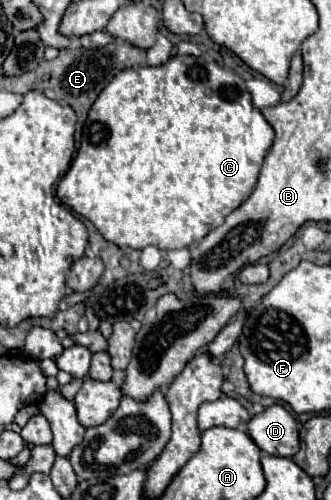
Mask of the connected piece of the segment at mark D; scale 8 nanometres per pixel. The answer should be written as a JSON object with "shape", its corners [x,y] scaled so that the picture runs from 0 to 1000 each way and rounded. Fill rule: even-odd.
{"shape":[[[819,810],[752,842],[752,870],[789,902],[831,914],[891,914],[903,902],[903,846],[855,810]]]}

